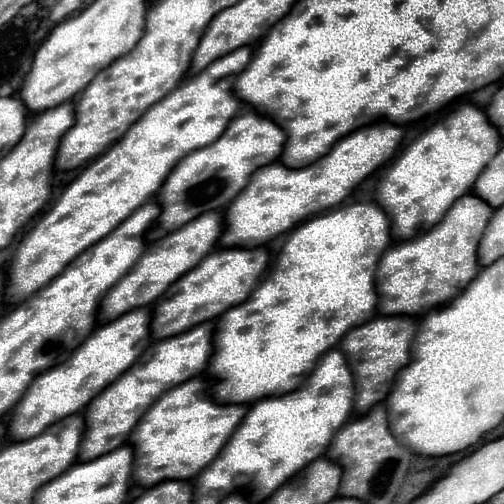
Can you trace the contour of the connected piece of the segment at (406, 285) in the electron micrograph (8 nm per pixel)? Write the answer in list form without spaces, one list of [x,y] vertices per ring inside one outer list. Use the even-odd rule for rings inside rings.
[[[464,194],[462,198],[458,198],[454,202],[454,206],[446,212],[446,216],[426,234],[394,244],[390,246],[382,260],[378,262],[378,270],[376,270],[376,292],[380,294],[380,314],[408,314],[408,316],[422,316],[424,312],[428,312],[430,308],[448,304],[454,296],[458,296],[458,292],[462,292],[462,288],[466,288],[466,284],[480,272],[480,264],[478,264],[478,242],[484,234],[484,228],[492,216],[494,208],[490,208],[490,204],[486,204],[482,198],[474,196],[474,194]]]

